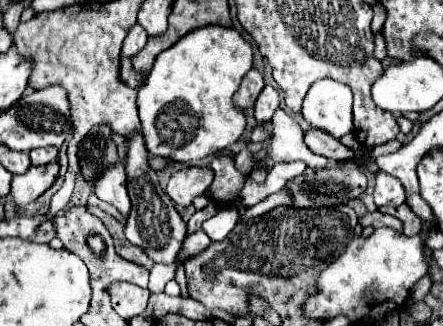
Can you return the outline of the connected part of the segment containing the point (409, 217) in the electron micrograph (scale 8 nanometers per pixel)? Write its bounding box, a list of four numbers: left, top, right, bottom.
[379,203,421,237]

